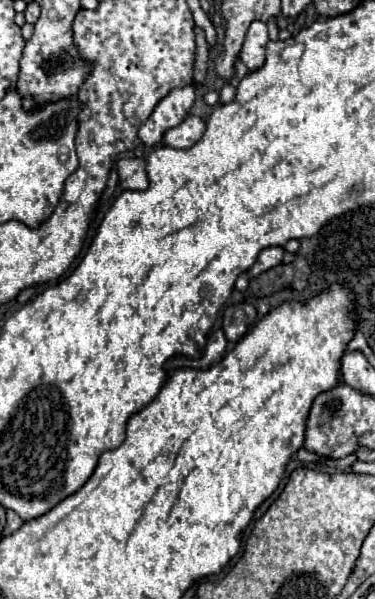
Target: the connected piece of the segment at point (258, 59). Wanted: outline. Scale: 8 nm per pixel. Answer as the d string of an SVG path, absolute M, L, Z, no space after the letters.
M254 20L248 28L246 40L242 44L240 50L240 60L250 68L250 70L258 70L264 64L264 56L266 56L266 42L268 42L268 28L266 22Z

